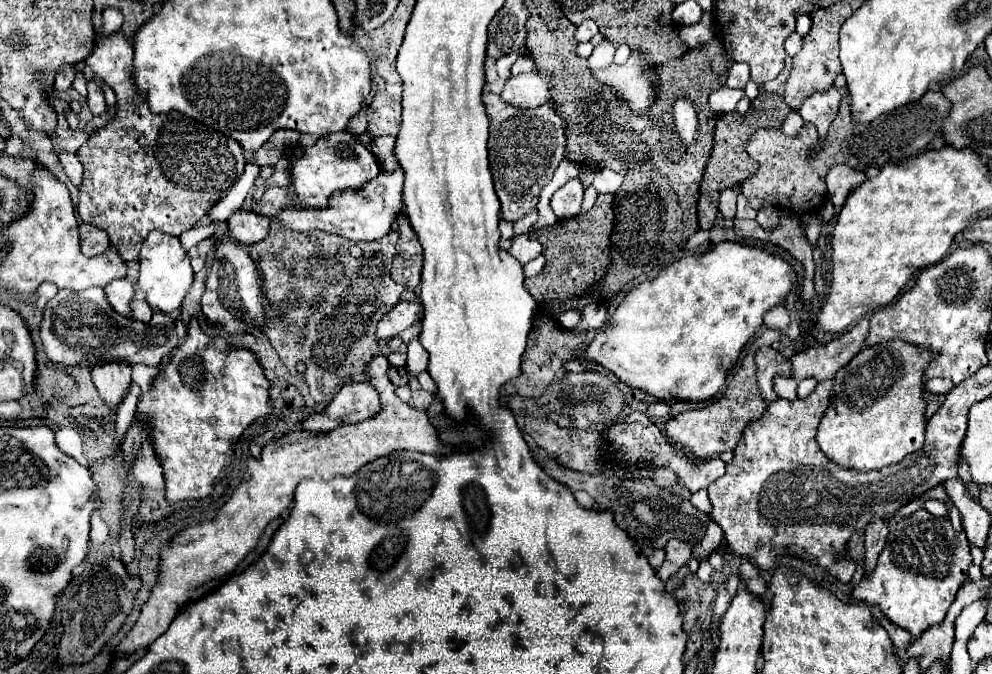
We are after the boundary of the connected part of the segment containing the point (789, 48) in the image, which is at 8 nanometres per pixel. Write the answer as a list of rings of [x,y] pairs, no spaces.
[[[792,33],[788,39],[786,39],[786,53],[790,55],[790,57],[794,57],[796,53],[800,53],[800,49],[802,49],[802,37],[800,35],[796,35],[796,33]]]

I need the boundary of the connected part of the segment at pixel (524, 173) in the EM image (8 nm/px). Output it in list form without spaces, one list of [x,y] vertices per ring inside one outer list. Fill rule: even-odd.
[[[484,91],[484,107],[490,119],[488,159],[494,179],[496,195],[502,203],[502,219],[518,221],[530,211],[536,211],[538,195],[546,183],[550,183],[554,169],[564,159],[566,137],[564,121],[556,115],[552,105],[540,105],[534,109],[520,109],[506,105],[500,95]]]

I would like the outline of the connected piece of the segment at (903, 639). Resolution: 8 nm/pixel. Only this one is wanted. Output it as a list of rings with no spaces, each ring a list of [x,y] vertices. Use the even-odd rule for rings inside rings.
[[[882,617],[880,619],[880,625],[888,631],[888,635],[890,635],[890,639],[894,641],[894,647],[902,653],[902,651],[906,651],[906,647],[908,647],[908,643],[910,643],[910,639],[912,639],[912,635],[910,633],[906,633],[902,627],[898,627],[898,625],[892,625],[886,617]]]

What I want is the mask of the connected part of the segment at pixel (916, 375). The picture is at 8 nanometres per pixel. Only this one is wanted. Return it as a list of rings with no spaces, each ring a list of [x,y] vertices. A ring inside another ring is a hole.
[[[890,341],[862,349],[834,377],[828,409],[818,425],[816,441],[824,455],[840,467],[874,471],[900,463],[924,443],[924,385],[922,371],[930,353],[904,341]]]

